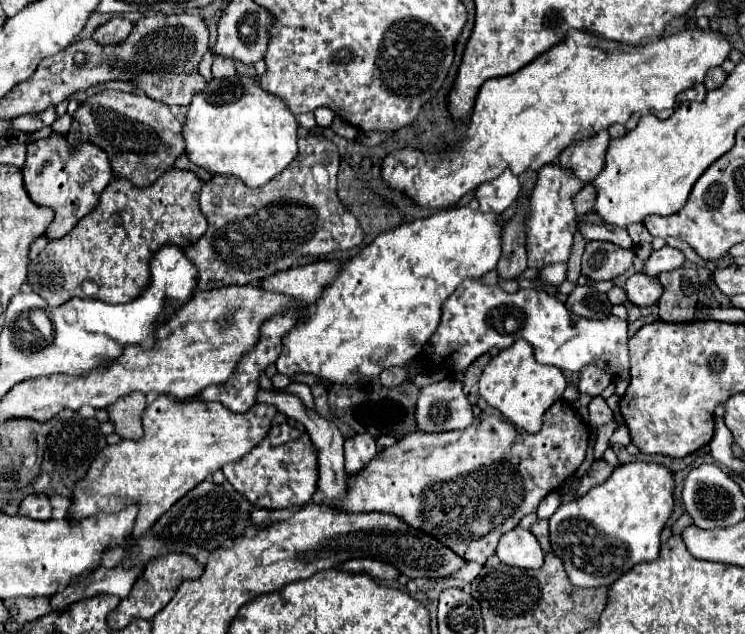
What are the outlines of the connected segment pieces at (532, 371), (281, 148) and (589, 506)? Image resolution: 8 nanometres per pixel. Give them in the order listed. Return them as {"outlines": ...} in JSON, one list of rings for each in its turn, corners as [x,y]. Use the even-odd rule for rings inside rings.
{"outlines":[[[[524,339],[514,341],[510,347],[502,349],[496,357],[492,357],[480,377],[480,395],[488,401],[488,405],[498,409],[516,427],[532,433],[540,431],[544,413],[554,401],[562,399],[564,389],[566,389],[564,373],[560,373],[560,369],[556,367],[540,365],[534,359],[532,345],[528,345],[528,341]]],[[[240,73],[228,79],[214,77],[190,103],[184,125],[186,155],[214,175],[236,175],[246,185],[260,187],[296,159],[296,131],[296,115],[280,97],[264,91],[258,77]]],[[[632,461],[618,465],[610,479],[584,497],[568,501],[550,517],[552,551],[562,559],[572,585],[582,589],[610,587],[634,565],[656,561],[660,533],[672,513],[674,479],[664,465]]]]}

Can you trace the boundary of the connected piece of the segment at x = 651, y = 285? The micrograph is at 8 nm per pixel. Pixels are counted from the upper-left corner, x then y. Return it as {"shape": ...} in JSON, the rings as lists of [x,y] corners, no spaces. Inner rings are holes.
{"shape":[[[634,273],[626,281],[626,293],[632,305],[648,307],[658,303],[658,299],[662,297],[662,287],[658,285],[656,279],[650,279],[644,273]]]}

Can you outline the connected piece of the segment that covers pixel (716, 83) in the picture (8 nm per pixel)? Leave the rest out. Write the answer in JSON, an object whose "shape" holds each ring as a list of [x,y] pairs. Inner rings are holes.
{"shape":[[[716,67],[716,69],[710,69],[708,71],[708,75],[704,79],[704,85],[708,89],[718,89],[718,87],[722,87],[724,81],[726,81],[726,73],[722,71],[722,67]]]}

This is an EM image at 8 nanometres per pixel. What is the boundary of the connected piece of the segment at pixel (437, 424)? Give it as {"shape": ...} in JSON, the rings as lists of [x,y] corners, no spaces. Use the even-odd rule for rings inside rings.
{"shape":[[[444,379],[444,381],[424,387],[416,405],[416,419],[418,419],[418,429],[428,431],[428,433],[454,431],[454,429],[464,429],[472,425],[474,413],[472,413],[470,401],[462,393],[462,383],[458,379]]]}

